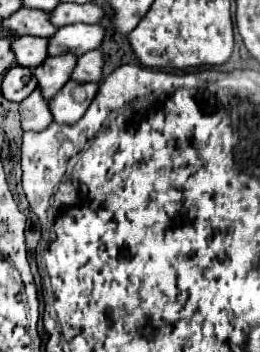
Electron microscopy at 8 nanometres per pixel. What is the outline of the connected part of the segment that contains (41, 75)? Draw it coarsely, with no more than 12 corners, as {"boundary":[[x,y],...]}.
{"boundary":[[76,55],[48,57],[34,69],[46,99],[70,81]]}

